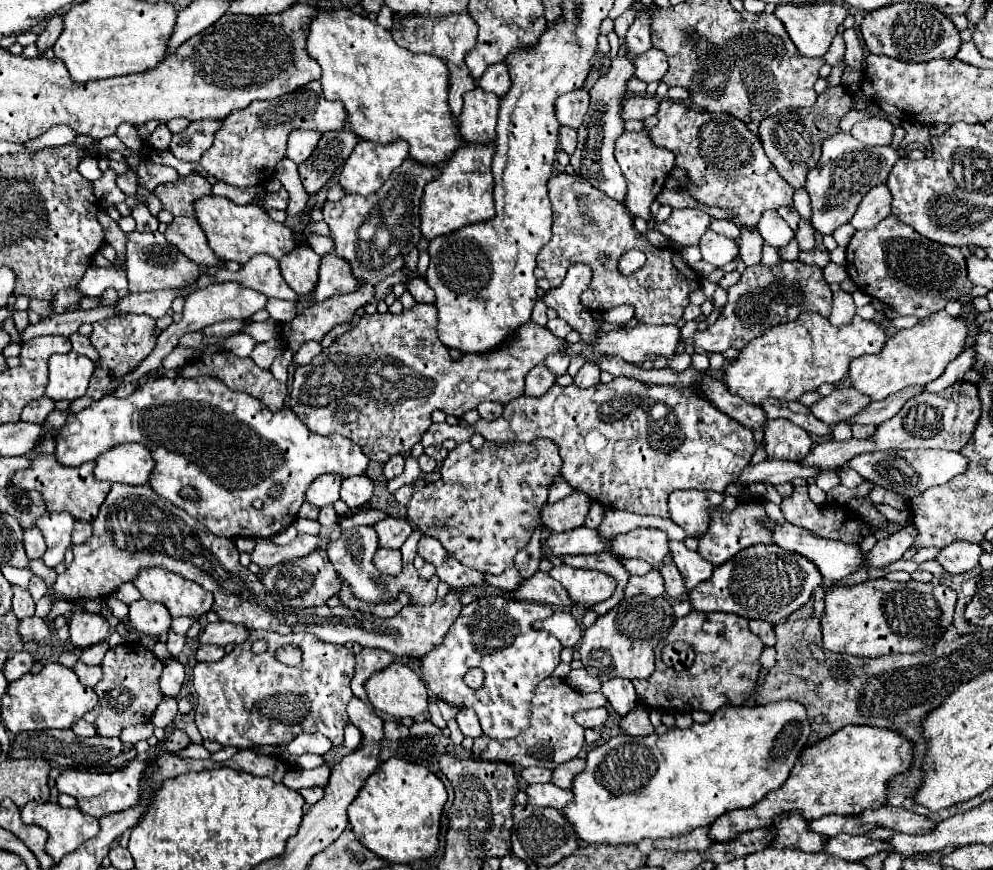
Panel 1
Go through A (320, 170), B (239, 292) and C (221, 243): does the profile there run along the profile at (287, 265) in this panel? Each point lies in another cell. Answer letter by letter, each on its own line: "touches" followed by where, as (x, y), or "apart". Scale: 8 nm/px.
A: apart
B: apart
C: touches (289, 251)

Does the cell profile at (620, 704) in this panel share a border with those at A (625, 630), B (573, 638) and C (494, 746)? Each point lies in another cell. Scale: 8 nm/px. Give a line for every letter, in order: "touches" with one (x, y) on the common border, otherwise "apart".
A: touches (617, 676)
B: apart
C: touches (604, 695)

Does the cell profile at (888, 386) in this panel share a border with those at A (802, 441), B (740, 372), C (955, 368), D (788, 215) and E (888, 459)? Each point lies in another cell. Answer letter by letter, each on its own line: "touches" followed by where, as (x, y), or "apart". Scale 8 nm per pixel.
A: apart
B: touches (864, 354)
C: touches (945, 368)
D: apart
E: apart

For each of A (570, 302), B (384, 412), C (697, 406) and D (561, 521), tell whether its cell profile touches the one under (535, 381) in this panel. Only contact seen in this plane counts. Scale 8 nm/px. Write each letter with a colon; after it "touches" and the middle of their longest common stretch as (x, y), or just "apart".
A: apart
B: touches (527, 373)
C: touches (541, 395)
D: apart

